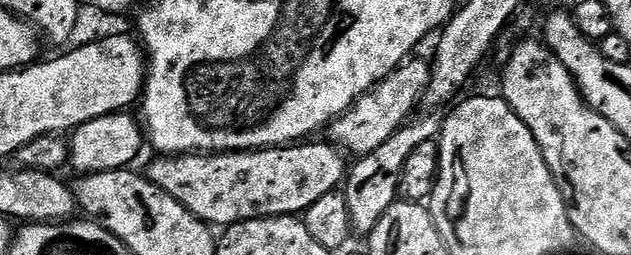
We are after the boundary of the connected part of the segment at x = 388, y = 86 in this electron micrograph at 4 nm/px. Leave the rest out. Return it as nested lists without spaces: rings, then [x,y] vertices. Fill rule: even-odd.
[[[416,60],[405,61],[400,68],[378,82],[369,93],[362,95],[343,115],[327,126],[326,133],[332,136],[329,137],[331,144],[339,147],[345,154],[356,153],[355,156],[361,158],[377,147],[382,147],[382,143],[386,143],[386,139],[390,139],[394,131],[402,128],[417,112],[416,104],[419,106],[423,102],[424,92],[432,78],[431,64],[427,60]]]

